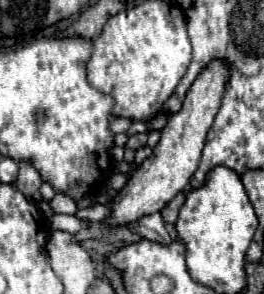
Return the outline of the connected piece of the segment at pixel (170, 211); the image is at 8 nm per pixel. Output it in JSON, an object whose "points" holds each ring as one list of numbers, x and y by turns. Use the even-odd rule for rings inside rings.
{"points":[[179,192,163,210,161,210,161,216,167,224,175,224,177,222,177,214,179,214,179,208,183,206,183,200,185,200,185,194]]}

